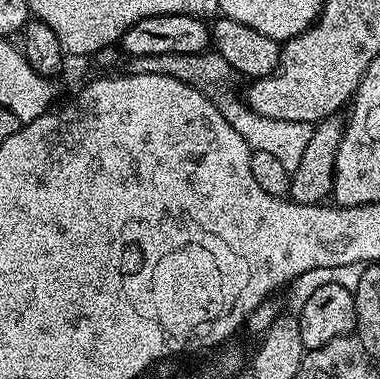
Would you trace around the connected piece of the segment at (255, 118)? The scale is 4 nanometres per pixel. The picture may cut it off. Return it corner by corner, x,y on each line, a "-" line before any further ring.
203,53
186,56
136,56
125,60
125,70
131,75
143,75
151,71
157,75
171,75
180,81
190,83
197,91
203,91
214,100
214,104
220,109
222,116
244,137
244,141
250,146
251,152
261,151
272,153
284,165
286,170
293,171
300,165
304,158
304,148
308,146
308,140
314,132
311,124
304,121
280,121
269,119
260,113
256,113
241,98
238,99
230,92
230,78
235,78
236,72
230,68
228,61
217,53

